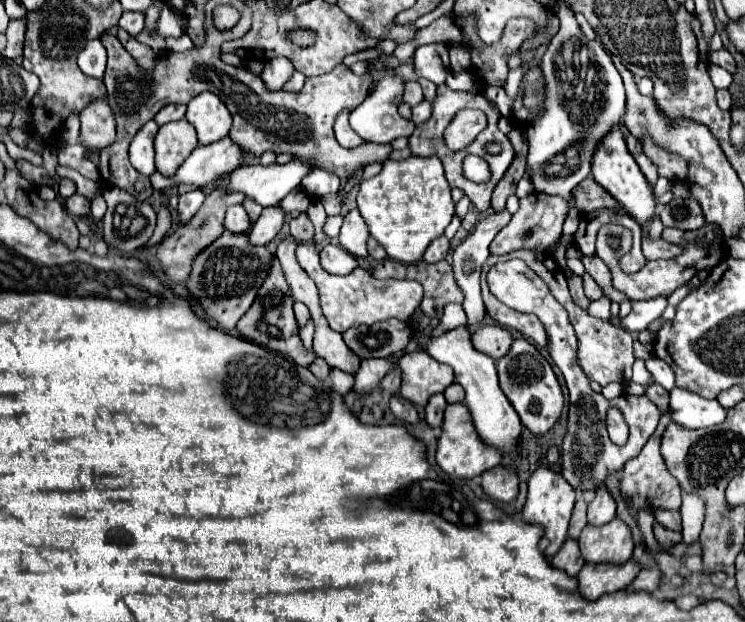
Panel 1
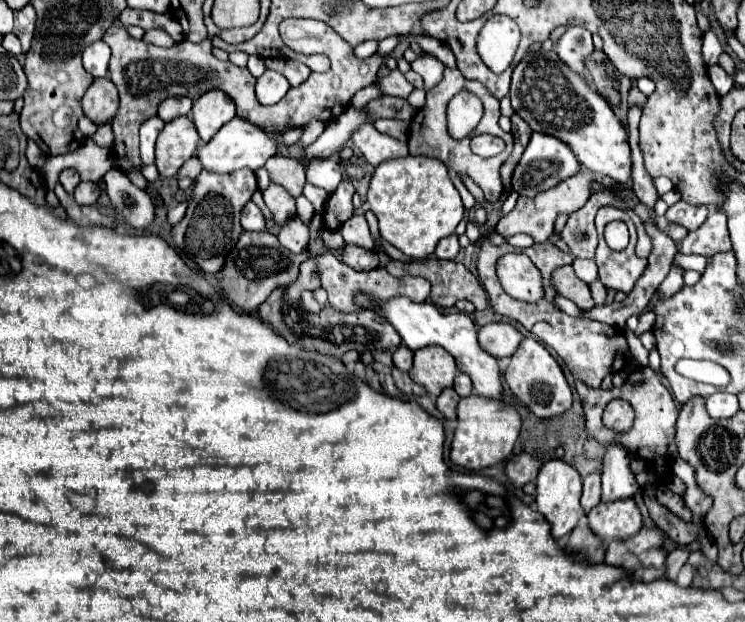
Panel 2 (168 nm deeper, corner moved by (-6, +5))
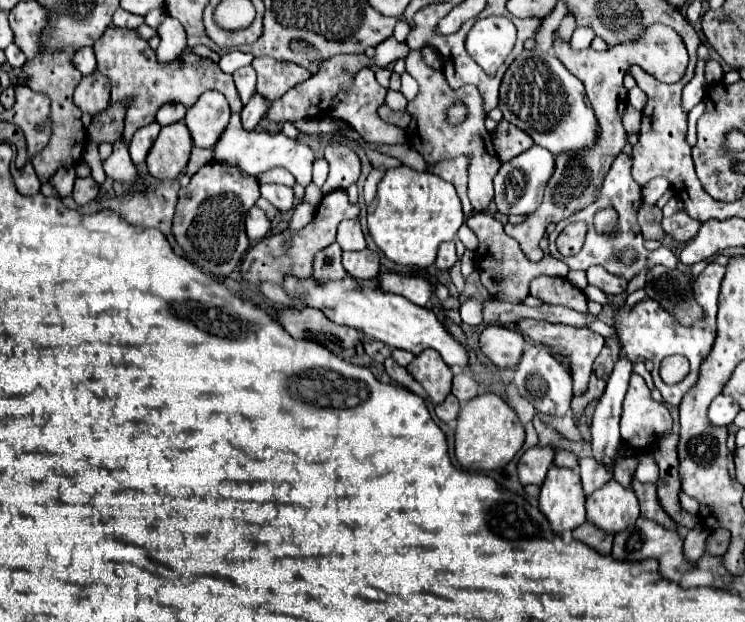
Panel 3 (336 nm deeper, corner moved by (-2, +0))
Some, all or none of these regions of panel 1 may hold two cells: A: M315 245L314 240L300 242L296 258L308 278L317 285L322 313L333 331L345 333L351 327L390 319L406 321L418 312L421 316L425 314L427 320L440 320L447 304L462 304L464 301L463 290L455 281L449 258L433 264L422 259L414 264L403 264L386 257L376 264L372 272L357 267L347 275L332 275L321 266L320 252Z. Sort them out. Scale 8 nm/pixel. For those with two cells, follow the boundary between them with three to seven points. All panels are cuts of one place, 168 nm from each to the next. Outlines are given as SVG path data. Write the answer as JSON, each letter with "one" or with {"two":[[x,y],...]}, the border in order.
{"A":{"two":[[372,272],[379,279],[412,278],[417,281],[423,289],[419,311]]}}

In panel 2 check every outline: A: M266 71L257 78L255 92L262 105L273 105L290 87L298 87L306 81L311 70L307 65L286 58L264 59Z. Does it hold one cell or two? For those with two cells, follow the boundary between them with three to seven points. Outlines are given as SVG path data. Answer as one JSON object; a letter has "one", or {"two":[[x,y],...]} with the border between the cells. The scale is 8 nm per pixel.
{"A":{"two":[[266,70],[270,68],[280,72],[291,86]]}}

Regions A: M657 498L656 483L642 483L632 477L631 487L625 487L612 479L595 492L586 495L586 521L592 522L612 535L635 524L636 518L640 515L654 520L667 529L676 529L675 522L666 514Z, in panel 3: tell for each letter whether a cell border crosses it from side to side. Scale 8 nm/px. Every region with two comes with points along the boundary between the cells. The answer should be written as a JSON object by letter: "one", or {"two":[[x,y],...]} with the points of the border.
{"A":{"two":[[631,486],[639,505],[640,514]]}}

